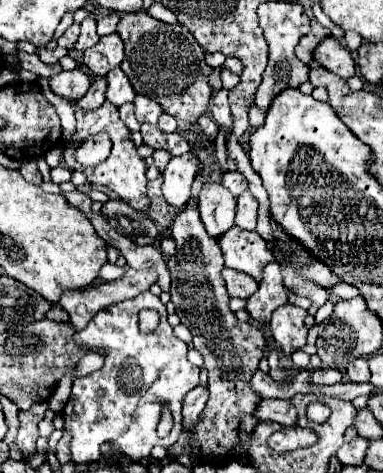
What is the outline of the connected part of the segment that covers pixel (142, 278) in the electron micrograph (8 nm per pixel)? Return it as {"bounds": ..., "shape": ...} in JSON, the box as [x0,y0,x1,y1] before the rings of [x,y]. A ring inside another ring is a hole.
{"bounds":[59,269,157,331],"shape":[[[129,269],[117,281],[99,283],[99,285],[83,289],[83,291],[63,293],[59,305],[69,313],[75,329],[81,331],[97,311],[101,311],[109,305],[121,303],[125,299],[133,299],[139,293],[147,291],[153,283],[157,283],[155,269],[141,269],[141,271]]]}

